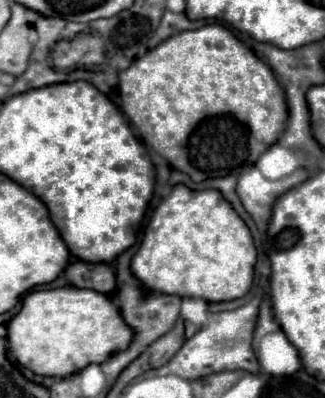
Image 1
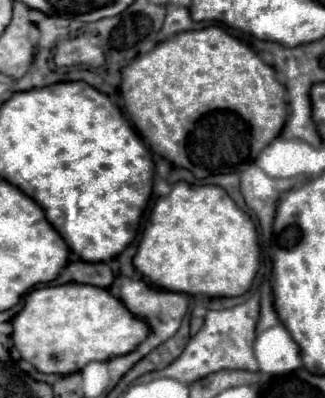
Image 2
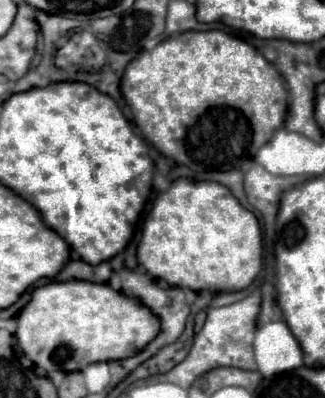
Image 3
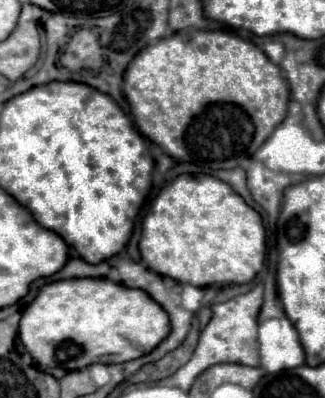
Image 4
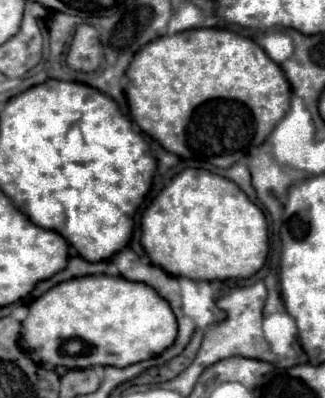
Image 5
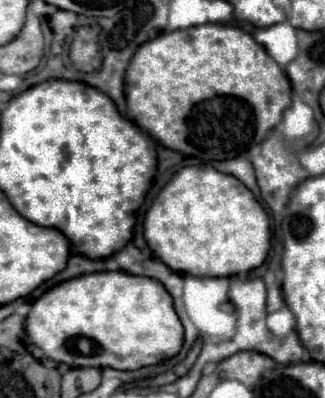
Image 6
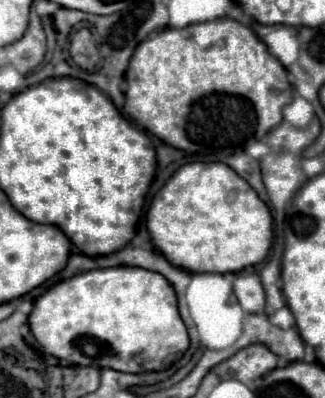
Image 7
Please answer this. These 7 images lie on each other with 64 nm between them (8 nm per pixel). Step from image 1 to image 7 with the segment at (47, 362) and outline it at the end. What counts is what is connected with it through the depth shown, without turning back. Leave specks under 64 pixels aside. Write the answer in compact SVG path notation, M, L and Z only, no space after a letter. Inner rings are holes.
M130 266L90 270L62 280L36 300L28 316L28 326L46 354L76 366L112 368L120 372L164 370L176 362L190 344L186 326L178 314L176 294L168 280L156 272Z

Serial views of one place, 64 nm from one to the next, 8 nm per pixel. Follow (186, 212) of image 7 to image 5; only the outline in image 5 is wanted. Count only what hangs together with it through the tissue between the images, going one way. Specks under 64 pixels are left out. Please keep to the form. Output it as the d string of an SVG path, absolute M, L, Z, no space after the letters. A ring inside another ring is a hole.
M188 168L154 198L142 216L142 248L164 272L190 280L240 280L256 274L268 256L268 226L262 210L230 180Z

